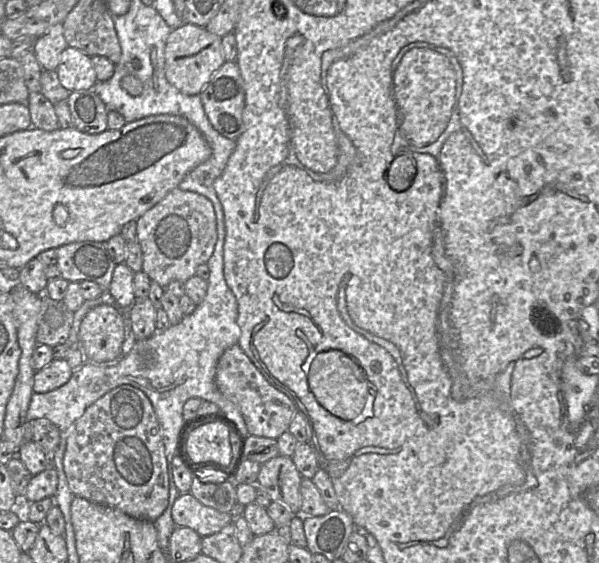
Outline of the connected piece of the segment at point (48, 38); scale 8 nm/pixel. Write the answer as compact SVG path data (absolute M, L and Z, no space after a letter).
M61 23L52 26L34 43L34 53L42 70L56 71L60 55L68 47Z

